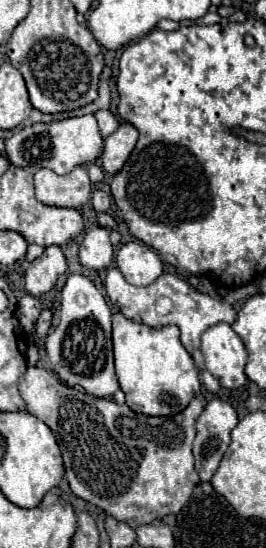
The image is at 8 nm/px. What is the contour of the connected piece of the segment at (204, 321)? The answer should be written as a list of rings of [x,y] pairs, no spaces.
[[[110,267],[104,277],[104,289],[106,289],[106,295],[112,301],[112,305],[132,321],[146,323],[150,327],[176,325],[180,329],[182,345],[188,351],[194,351],[200,347],[200,337],[208,327],[212,327],[220,321],[234,323],[234,319],[236,319],[236,311],[230,303],[196,291],[188,281],[184,281],[176,273],[162,273],[152,285],[138,287],[138,285],[128,283],[116,267]]]

